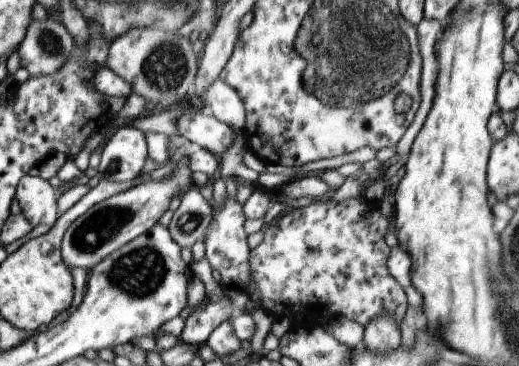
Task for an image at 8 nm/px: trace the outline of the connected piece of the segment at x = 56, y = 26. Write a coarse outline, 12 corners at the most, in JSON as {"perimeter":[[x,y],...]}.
{"perimeter":[[32,19],[17,53],[31,77],[70,59],[72,35],[59,19]]}

